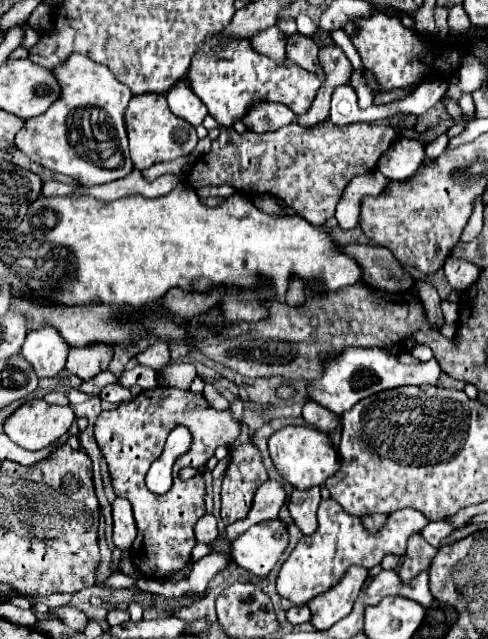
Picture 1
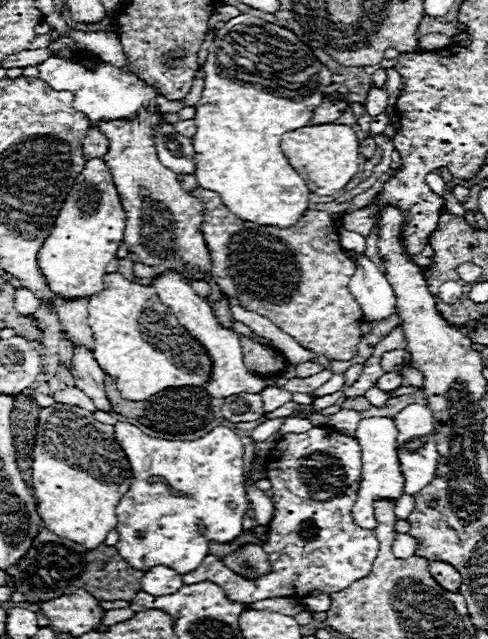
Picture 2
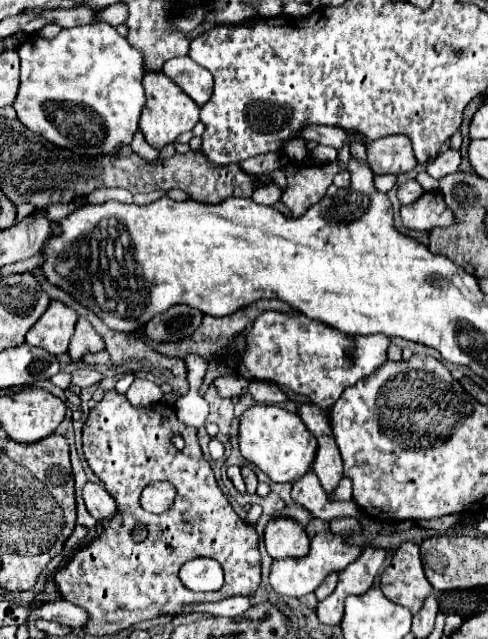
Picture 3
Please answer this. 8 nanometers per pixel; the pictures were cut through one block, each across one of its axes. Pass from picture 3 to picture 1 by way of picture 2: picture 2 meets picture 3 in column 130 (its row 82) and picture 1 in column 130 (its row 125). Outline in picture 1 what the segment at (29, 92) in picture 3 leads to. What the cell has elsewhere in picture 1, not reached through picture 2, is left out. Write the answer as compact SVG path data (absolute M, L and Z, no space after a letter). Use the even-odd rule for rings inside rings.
M82 54L68 56L68 60L52 68L52 74L56 74L56 80L60 84L60 100L54 100L54 104L44 114L24 122L22 130L14 138L16 148L44 168L76 178L82 186L108 184L112 180L128 176L134 168L128 156L128 136L124 124L124 112L132 98L130 88L120 84L106 66L92 62L88 56Z

